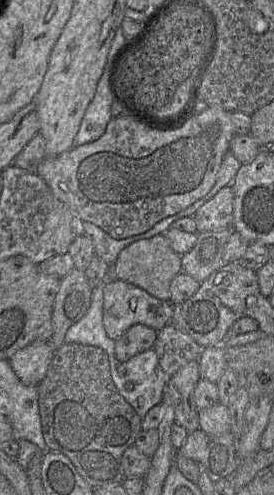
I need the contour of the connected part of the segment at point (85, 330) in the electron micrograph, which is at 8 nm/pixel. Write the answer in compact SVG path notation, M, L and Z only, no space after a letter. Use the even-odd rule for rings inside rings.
M104 283L94 287L87 313L66 332L65 343L79 343L103 349L109 360L110 374L119 394L130 404L125 393L126 379L118 374L119 360L115 356L115 340L109 338L103 325Z

